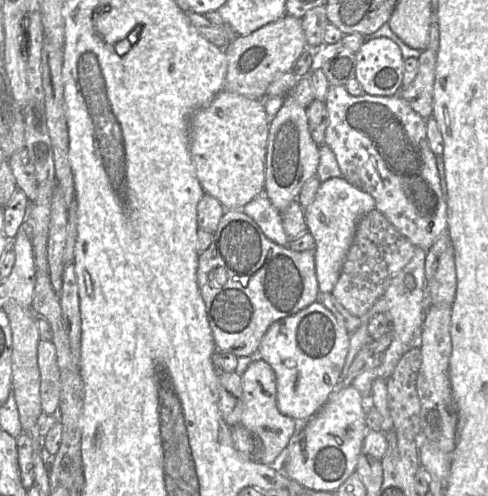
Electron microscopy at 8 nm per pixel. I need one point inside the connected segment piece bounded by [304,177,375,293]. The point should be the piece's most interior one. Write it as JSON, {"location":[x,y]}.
{"location":[332,218]}

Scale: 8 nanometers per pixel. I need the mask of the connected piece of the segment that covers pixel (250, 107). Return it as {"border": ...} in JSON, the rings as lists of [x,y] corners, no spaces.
{"border":[[[222,89],[212,102],[197,111],[190,122],[190,153],[196,176],[204,191],[215,197],[226,209],[242,209],[264,193],[266,155],[270,117],[263,99],[253,99]]]}

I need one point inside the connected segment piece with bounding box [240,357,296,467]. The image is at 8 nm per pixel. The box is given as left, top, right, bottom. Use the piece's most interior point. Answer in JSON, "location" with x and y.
{"location":[260,415]}

